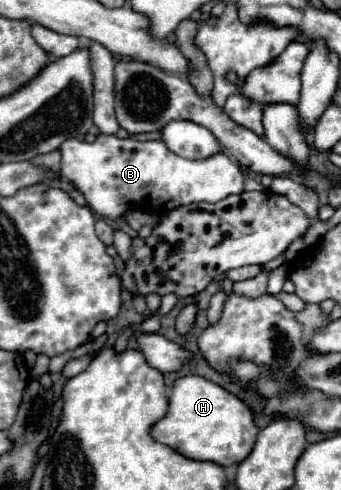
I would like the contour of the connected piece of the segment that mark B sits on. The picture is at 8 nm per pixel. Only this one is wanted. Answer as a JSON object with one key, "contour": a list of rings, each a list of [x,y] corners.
{"contour":[[[98,134],[94,142],[70,138],[60,146],[62,152],[62,178],[70,180],[86,198],[86,206],[108,220],[120,220],[132,208],[144,208],[156,214],[164,214],[178,206],[196,204],[196,202],[218,202],[230,194],[240,194],[244,186],[244,176],[240,166],[226,154],[218,152],[204,160],[188,160],[170,152],[160,140],[132,140],[118,138],[108,134]]]}

